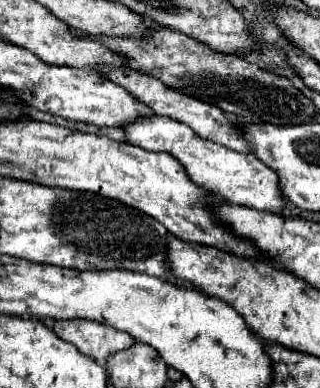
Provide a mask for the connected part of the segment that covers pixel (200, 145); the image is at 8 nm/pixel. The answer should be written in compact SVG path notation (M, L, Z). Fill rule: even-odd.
M140 116L138 120L124 124L122 130L128 144L152 152L168 152L170 156L174 156L184 166L190 180L202 186L214 198L228 200L230 204L250 206L256 210L284 212L286 204L282 196L278 196L278 178L274 176L274 172L270 172L270 168L266 168L266 164L254 160L254 156L240 154L210 140L202 140L198 134L190 132L190 128L186 128L184 124L170 120L166 116Z

